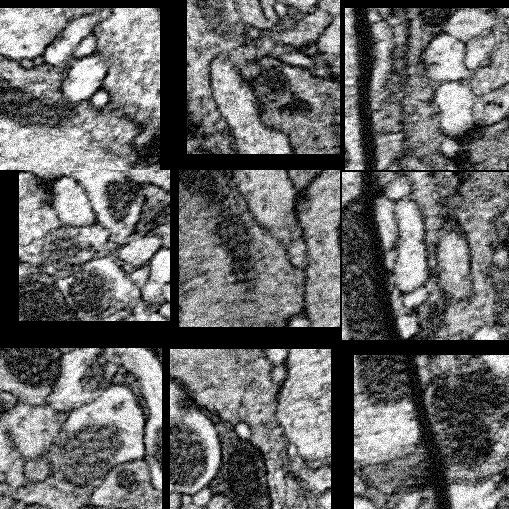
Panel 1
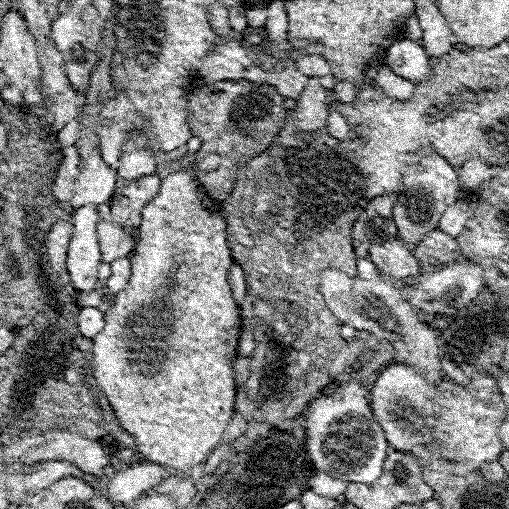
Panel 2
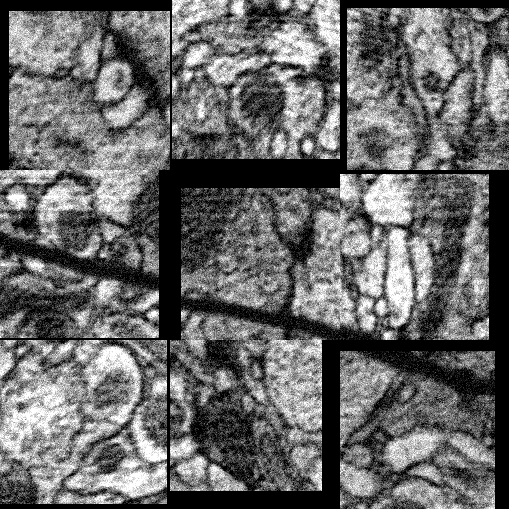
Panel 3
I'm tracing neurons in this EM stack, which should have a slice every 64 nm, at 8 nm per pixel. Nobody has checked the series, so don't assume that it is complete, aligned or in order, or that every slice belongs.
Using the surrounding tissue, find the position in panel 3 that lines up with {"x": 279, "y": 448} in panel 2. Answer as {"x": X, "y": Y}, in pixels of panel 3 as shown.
{"x": 223, "y": 413}

